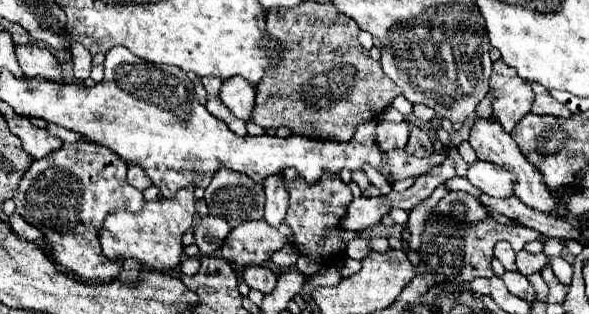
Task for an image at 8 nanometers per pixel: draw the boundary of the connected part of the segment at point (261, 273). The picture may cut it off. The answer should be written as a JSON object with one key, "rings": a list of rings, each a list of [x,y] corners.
{"rings":[[[246,266],[244,272],[242,272],[242,278],[250,288],[260,290],[262,294],[272,292],[274,286],[276,286],[276,276],[266,266]]]}

